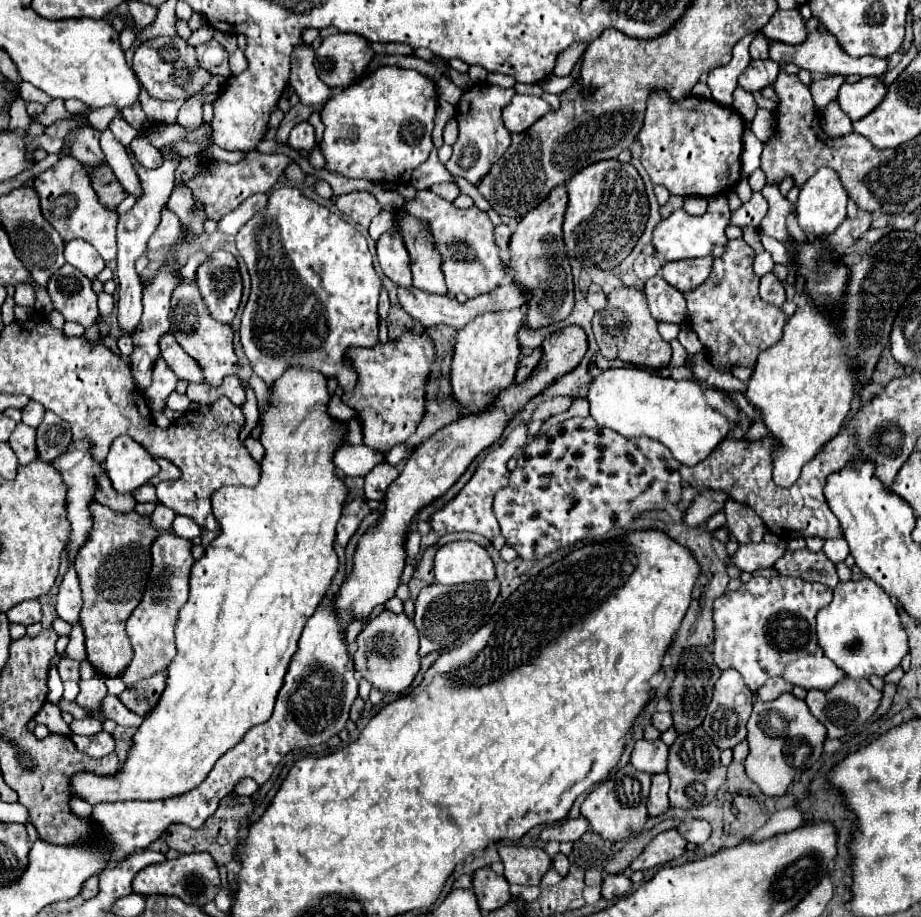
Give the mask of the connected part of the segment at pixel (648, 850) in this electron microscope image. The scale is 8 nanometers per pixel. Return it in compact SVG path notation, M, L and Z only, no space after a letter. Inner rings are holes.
M664 831L660 835L656 835L646 847L644 851L630 863L630 871L646 871L652 869L656 865L664 865L676 857L680 857L686 851L686 841L680 837L680 833L672 831Z

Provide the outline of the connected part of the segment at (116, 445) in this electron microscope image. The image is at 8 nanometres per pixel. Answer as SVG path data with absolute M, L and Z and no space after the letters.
M128 435L114 439L104 467L118 493L132 493L160 471L154 457Z

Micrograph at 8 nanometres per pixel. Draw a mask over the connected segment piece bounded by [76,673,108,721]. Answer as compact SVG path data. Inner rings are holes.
M100 673L94 675L96 679L88 679L88 681L80 681L80 693L76 697L76 703L80 707L86 707L86 709L92 709L96 713L96 717L100 721L104 721L104 717L98 713L100 711L100 701L104 699L104 695L108 693L106 691L106 685L104 685L104 679Z

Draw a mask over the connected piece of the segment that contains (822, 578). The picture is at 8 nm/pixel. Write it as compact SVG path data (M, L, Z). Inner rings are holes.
M800 549L800 551L786 551L784 557L780 557L772 569L778 571L782 577L800 577L804 581L818 581L828 585L830 589L836 587L838 583L838 573L834 563L820 551L812 553L810 549Z

